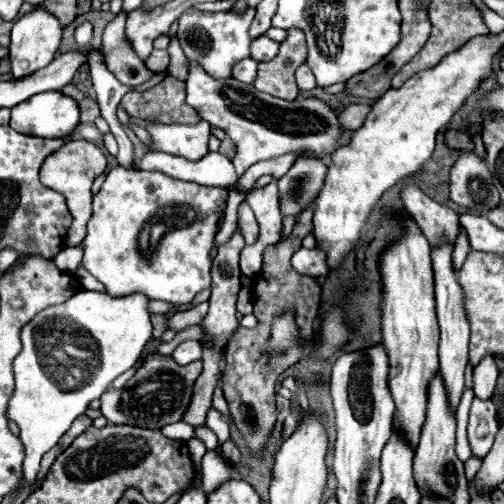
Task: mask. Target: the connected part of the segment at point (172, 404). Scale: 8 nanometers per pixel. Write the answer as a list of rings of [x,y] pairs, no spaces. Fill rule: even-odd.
[[[150,353],[144,359],[142,367],[134,373],[134,377],[126,383],[122,391],[108,389],[100,397],[102,401],[100,411],[110,423],[126,423],[126,425],[136,425],[136,427],[162,429],[170,423],[182,421],[182,415],[186,413],[190,399],[192,399],[194,381],[198,379],[200,373],[202,373],[202,361],[180,367],[172,361],[172,357]]]

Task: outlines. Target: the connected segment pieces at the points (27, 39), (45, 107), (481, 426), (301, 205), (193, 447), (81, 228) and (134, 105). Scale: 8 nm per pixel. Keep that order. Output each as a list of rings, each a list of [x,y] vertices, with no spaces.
[[[36,7],[32,13],[20,17],[14,23],[12,43],[8,47],[12,77],[14,79],[22,79],[22,77],[28,77],[28,75],[36,73],[38,69],[46,67],[54,59],[54,55],[56,55],[56,49],[60,45],[60,37],[62,37],[62,25],[56,21],[56,17],[52,17],[42,7]]]
[[[48,91],[12,107],[10,127],[24,135],[62,139],[74,131],[78,121],[78,103],[58,91]]]
[[[474,397],[468,421],[468,443],[474,457],[484,459],[492,447],[492,441],[498,431],[496,407],[492,401],[482,401]]]
[[[298,159],[292,169],[278,179],[282,215],[298,215],[306,209],[306,205],[318,197],[326,171],[326,165],[318,159]]]
[[[190,439],[190,441],[188,441],[188,447],[190,447],[190,457],[192,457],[192,461],[194,461],[194,467],[200,469],[202,457],[204,457],[204,453],[206,453],[204,443],[202,443],[200,439]]]
[[[70,139],[66,141],[56,153],[52,153],[42,169],[40,169],[40,181],[44,181],[44,185],[48,185],[50,189],[56,189],[58,193],[62,193],[68,201],[68,209],[72,213],[72,225],[68,229],[66,235],[66,247],[76,247],[84,241],[86,237],[86,223],[92,215],[92,183],[98,175],[102,175],[106,169],[106,155],[104,151],[84,139]]]
[[[172,75],[146,91],[130,89],[124,95],[122,105],[132,119],[184,125],[194,125],[200,121],[198,113],[186,103],[186,83]]]

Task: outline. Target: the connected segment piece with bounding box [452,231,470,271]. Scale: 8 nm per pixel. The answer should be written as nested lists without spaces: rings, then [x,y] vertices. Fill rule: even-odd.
[[[462,231],[462,235],[458,237],[458,245],[455,245],[452,253],[452,264],[455,270],[460,270],[466,257],[470,253],[470,245],[468,245],[468,239],[466,239],[466,233]]]

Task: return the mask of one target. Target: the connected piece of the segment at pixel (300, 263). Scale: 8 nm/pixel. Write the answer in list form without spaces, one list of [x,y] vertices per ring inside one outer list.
[[[298,249],[292,257],[292,267],[302,275],[326,277],[330,273],[326,255],[322,249]]]

